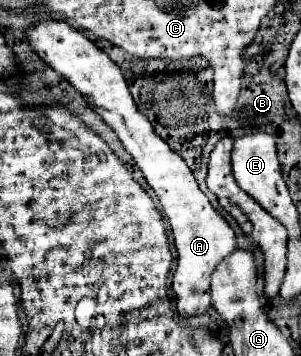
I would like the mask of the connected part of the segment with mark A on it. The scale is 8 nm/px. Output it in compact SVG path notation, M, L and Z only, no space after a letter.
M51 18L41 20L29 32L29 44L53 70L67 78L81 92L87 104L107 122L107 126L113 128L123 148L131 154L135 166L143 172L147 184L155 190L163 214L171 224L177 248L177 270L173 274L177 310L181 316L203 314L211 306L209 276L215 270L215 264L219 264L219 260L223 260L237 248L233 228L201 192L185 160L169 148L169 144L155 132L147 116L139 112L137 104L129 94L123 72L101 48L97 48L73 26Z

